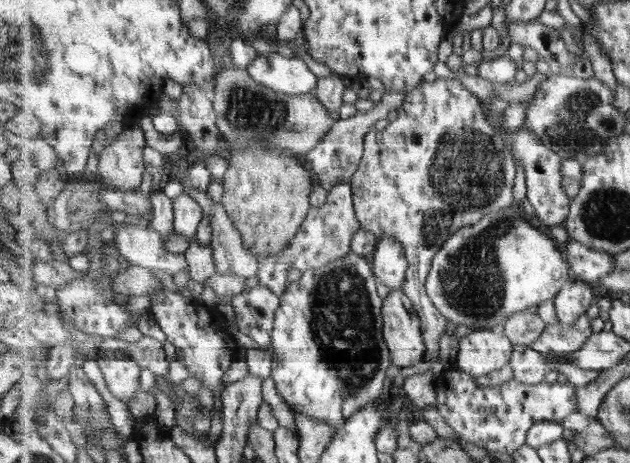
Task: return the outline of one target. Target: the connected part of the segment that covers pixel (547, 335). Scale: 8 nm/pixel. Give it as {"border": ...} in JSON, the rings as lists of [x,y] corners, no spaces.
{"border":[[[593,300],[593,305],[574,325],[549,325],[529,346],[541,354],[549,351],[559,355],[571,355],[581,350],[593,334],[593,321],[599,318],[599,305]]]}

